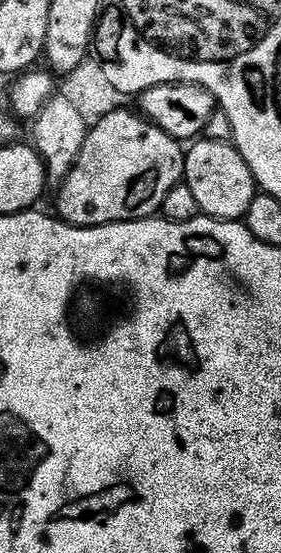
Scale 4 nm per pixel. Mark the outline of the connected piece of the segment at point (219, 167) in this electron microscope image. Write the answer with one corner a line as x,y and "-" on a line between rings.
205,137
194,140
184,150
184,154
183,184
191,187
191,195
195,195
198,210
204,216
216,217
218,221
236,221
244,218
247,207
251,207
254,193
258,192
258,187
251,175
251,167
247,167
236,145
228,140
216,141

